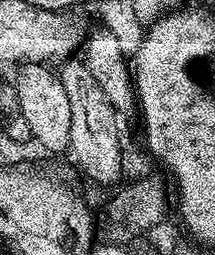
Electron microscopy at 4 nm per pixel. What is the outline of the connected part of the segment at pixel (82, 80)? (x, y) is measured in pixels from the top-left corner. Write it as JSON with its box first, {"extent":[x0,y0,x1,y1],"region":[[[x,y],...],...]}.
{"extent":[58,59,124,186],"region":[[[69,59],[59,66],[58,72],[62,87],[66,87],[66,96],[70,98],[70,143],[67,152],[72,153],[77,167],[94,184],[119,186],[120,176],[124,173],[124,149],[120,146],[121,118],[116,108],[110,99],[106,99],[102,87],[98,87],[94,75],[90,75],[90,67],[86,67],[83,60]]]}

